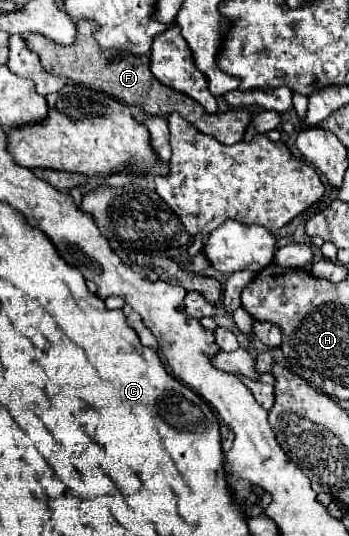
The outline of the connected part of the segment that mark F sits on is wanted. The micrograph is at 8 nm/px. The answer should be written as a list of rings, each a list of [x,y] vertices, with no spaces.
[[[77,23],[77,41],[73,45],[57,45],[45,39],[43,35],[25,35],[27,47],[39,55],[41,65],[51,75],[63,75],[79,85],[97,89],[101,93],[107,93],[111,97],[117,97],[125,105],[139,107],[149,115],[163,115],[167,117],[171,111],[177,111],[185,121],[189,121],[197,131],[215,137],[223,145],[233,145],[243,139],[243,131],[251,119],[251,113],[247,109],[229,109],[227,113],[215,113],[207,115],[195,99],[169,89],[161,85],[153,73],[149,71],[149,57],[147,55],[133,55],[125,53],[125,57],[111,57],[113,51],[105,51],[99,47],[99,43],[93,39],[95,23]]]

